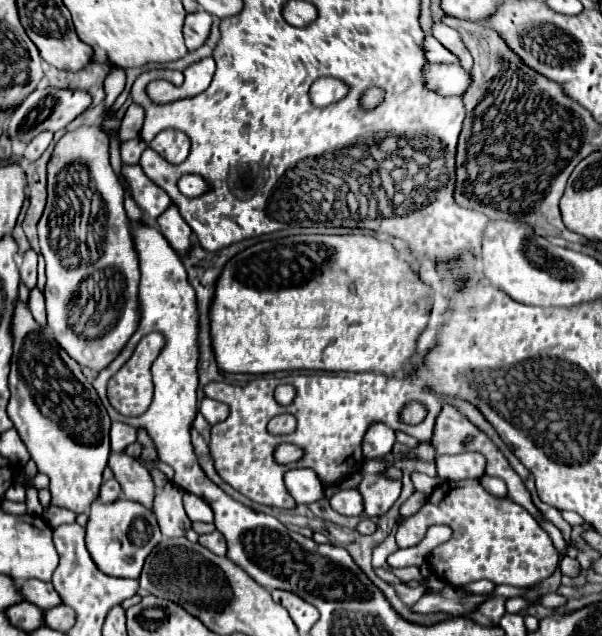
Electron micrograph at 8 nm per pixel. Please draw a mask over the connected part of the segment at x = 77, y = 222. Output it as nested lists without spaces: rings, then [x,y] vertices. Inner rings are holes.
[[[80,126],[76,130],[66,132],[54,148],[54,154],[48,162],[48,204],[46,210],[38,222],[38,238],[40,238],[40,252],[46,260],[46,312],[48,312],[48,326],[54,332],[54,340],[68,352],[70,358],[74,358],[78,364],[88,366],[92,370],[100,370],[110,364],[112,356],[124,348],[132,332],[136,330],[136,288],[140,280],[138,272],[138,260],[136,260],[136,250],[132,248],[132,238],[130,238],[130,220],[124,212],[124,188],[114,174],[110,166],[110,138],[100,126]],[[84,164],[90,174],[90,184],[88,192],[82,198],[80,190],[74,190],[74,178],[72,174],[76,172],[76,166]],[[78,232],[86,232],[86,236],[76,236]],[[88,232],[92,236],[92,242],[88,244]],[[94,278],[94,300],[98,304],[98,310],[114,310],[114,322],[104,324],[106,334],[104,336],[94,336],[86,338],[74,330],[74,322],[78,320],[78,314],[74,312],[76,300],[82,298],[82,288],[84,282]]]

